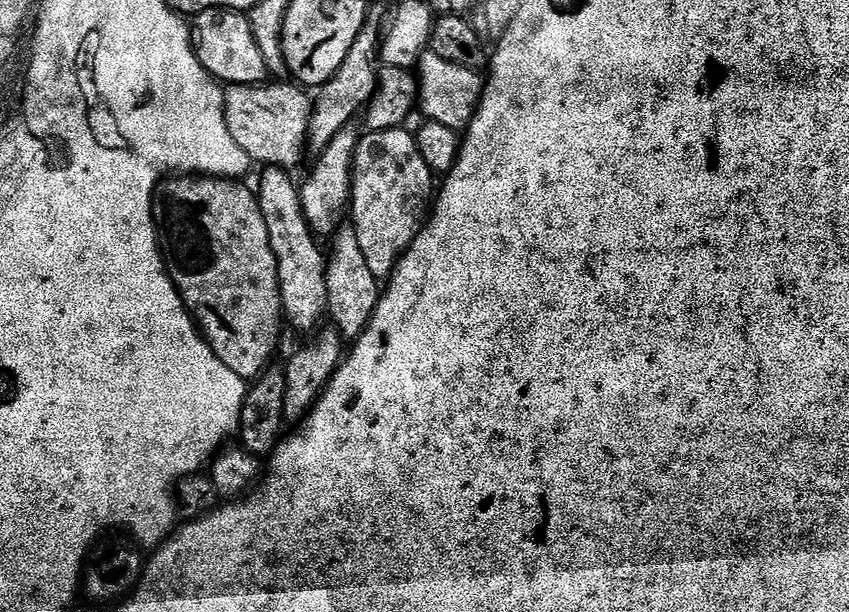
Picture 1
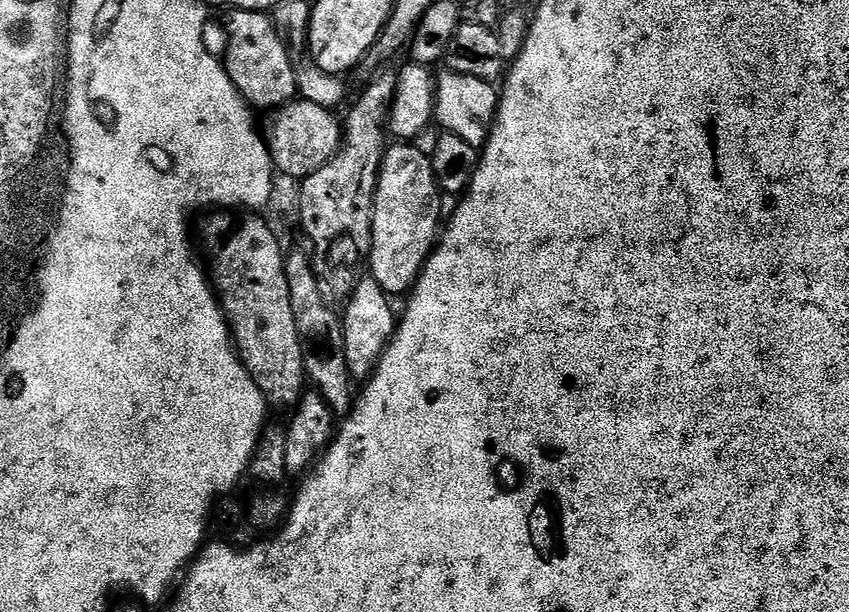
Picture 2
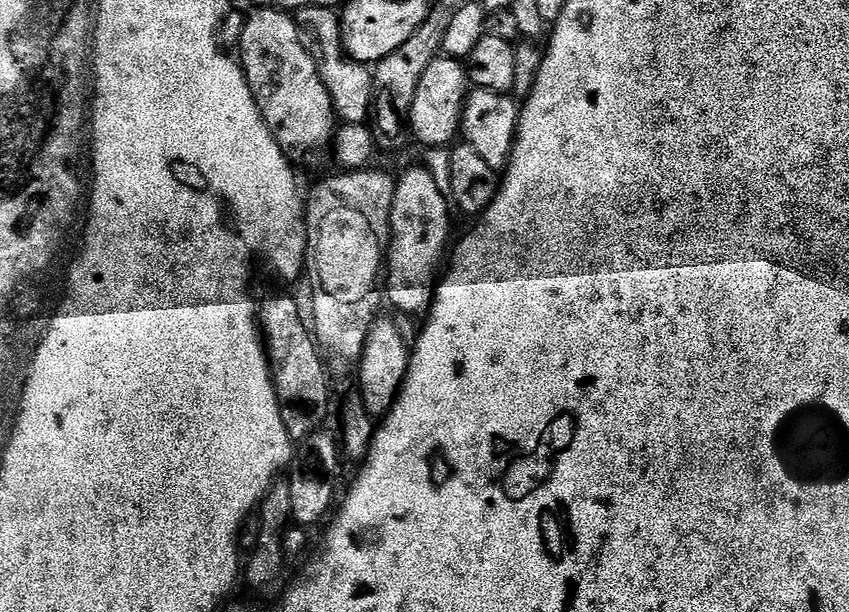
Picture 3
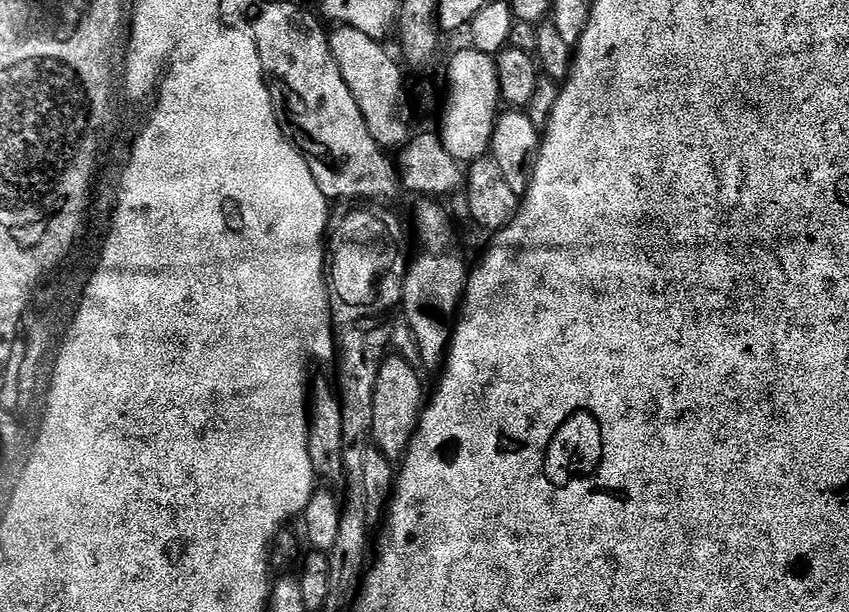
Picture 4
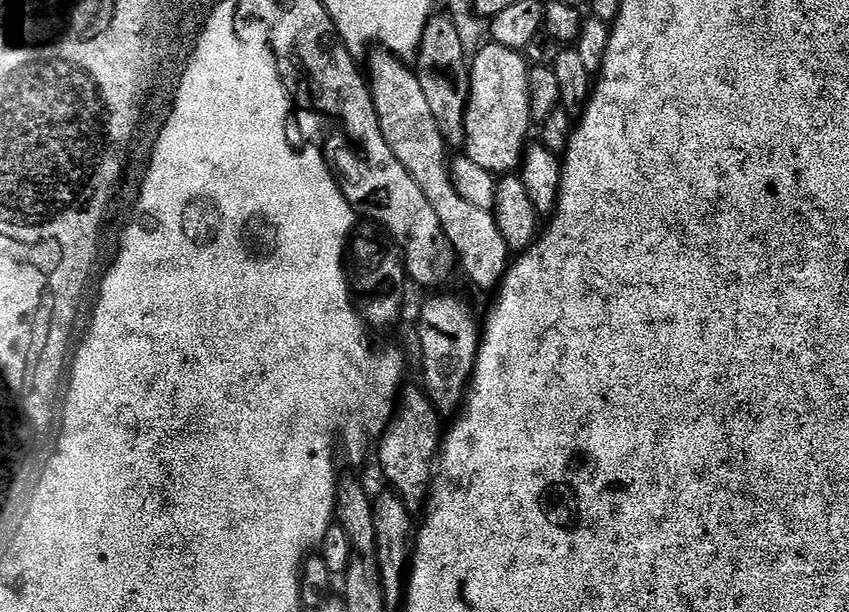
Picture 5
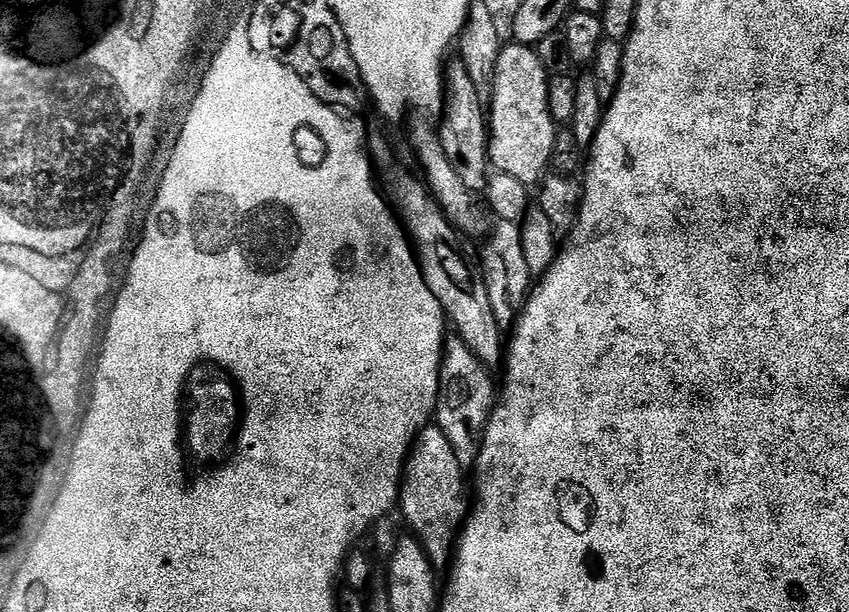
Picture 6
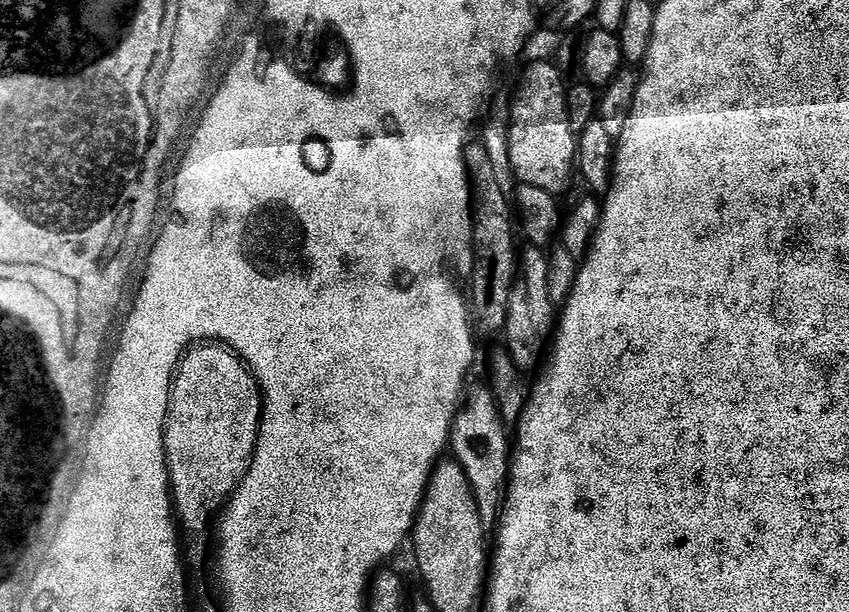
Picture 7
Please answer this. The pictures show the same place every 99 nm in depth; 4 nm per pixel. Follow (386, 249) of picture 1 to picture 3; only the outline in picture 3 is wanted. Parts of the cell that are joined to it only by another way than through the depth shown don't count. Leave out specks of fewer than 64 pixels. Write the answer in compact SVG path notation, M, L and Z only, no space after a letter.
M408 168L396 180L394 206L390 214L392 239L388 242L386 257L386 282L388 278L386 300L389 300L400 312L420 312L420 314L424 314L432 307L434 285L442 272L440 259L443 258L444 247L448 244L448 231L452 228L452 220L448 217L450 200L442 184L441 188L439 182L436 181L435 174L428 168Z

